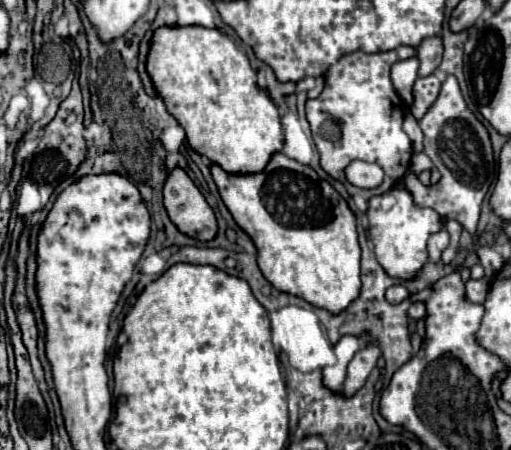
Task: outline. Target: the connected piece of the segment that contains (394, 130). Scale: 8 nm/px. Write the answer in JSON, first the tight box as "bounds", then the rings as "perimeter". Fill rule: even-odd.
{"bounds":[306,46,416,198],"perimeter":[[[400,46],[390,52],[376,54],[352,52],[326,70],[322,94],[316,100],[306,102],[306,116],[312,128],[312,138],[320,152],[320,166],[332,178],[340,180],[350,194],[362,194],[364,198],[384,194],[394,188],[410,168],[412,144],[402,128],[406,106],[392,86],[390,68],[392,64],[414,56],[416,50],[412,46]],[[352,160],[376,162],[382,166],[384,182],[374,190],[360,190],[352,186],[344,176],[344,168]]]}

